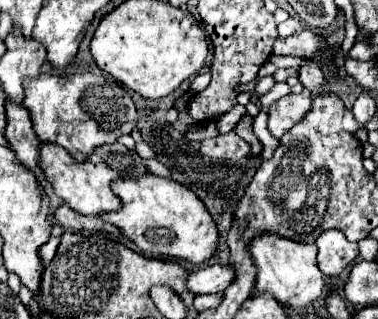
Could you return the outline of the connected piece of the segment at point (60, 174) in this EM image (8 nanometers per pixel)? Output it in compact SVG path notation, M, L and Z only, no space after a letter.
M40 142L40 168L46 180L52 184L54 194L60 196L68 206L72 206L72 210L86 216L98 216L102 212L120 210L120 200L112 194L110 182L116 178L126 178L126 176L134 178L146 174L142 158L136 152L128 154L126 146L118 142L98 146L98 150L94 150L94 154L90 154L88 160L84 162L74 160L64 148L52 142Z

